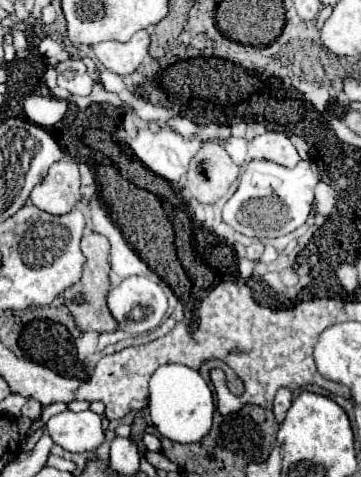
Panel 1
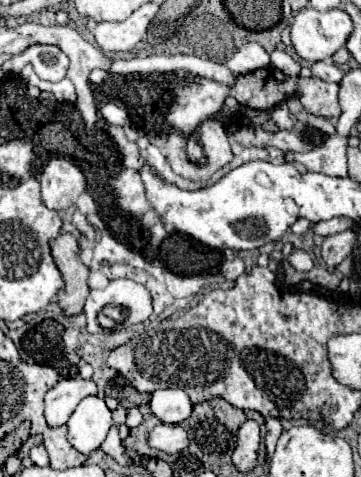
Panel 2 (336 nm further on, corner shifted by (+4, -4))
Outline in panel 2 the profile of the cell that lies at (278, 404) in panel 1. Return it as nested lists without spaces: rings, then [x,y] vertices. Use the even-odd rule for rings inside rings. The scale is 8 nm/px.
[[[266,418],[266,452],[268,456],[274,452],[274,446],[282,434],[280,418]]]

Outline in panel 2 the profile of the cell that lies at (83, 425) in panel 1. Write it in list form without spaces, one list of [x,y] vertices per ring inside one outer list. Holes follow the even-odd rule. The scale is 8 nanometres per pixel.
[[[98,396],[84,398],[68,420],[68,442],[82,454],[100,448],[112,426],[112,412]]]

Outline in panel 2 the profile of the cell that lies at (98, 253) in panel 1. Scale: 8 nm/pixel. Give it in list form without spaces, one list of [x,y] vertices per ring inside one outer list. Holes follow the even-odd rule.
[[[60,234],[50,242],[54,262],[66,282],[66,286],[58,292],[58,304],[66,316],[78,316],[84,312],[84,300],[90,292],[88,276],[90,268],[80,260],[80,244],[72,234]]]

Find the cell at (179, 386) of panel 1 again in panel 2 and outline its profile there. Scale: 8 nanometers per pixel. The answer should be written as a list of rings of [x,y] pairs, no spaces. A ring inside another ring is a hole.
[[[164,388],[152,392],[152,414],[164,424],[182,424],[192,414],[190,396],[182,388]]]

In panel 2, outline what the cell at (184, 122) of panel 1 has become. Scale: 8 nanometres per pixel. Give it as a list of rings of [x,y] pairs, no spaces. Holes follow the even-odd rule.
[[[48,44],[30,46],[22,54],[12,56],[1,69],[4,70],[5,75],[18,74],[19,68],[28,62],[34,66],[34,72],[48,82],[64,80],[68,72],[68,56],[60,48],[48,46]]]

